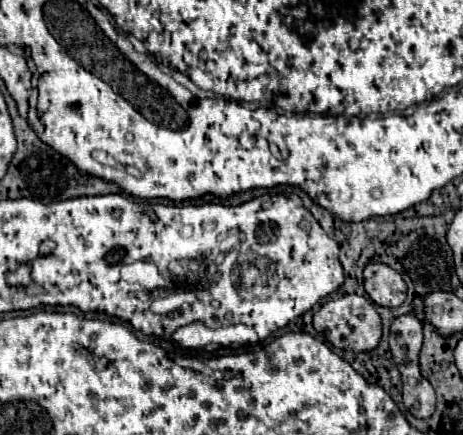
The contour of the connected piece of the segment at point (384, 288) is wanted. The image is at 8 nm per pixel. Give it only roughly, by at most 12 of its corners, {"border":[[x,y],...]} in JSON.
{"border":[[367,264],[365,292],[377,306],[407,298],[405,280],[387,264]]}

